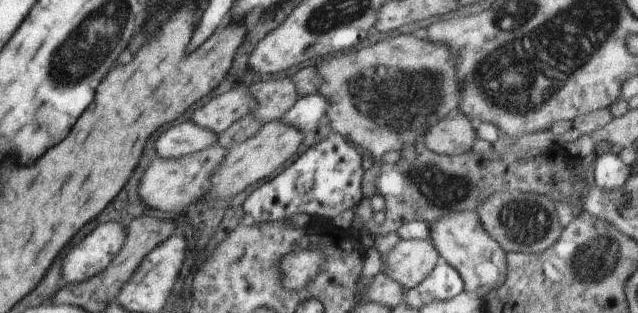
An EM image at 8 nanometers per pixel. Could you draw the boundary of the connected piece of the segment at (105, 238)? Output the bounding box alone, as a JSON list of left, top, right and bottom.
[63,222,127,284]

